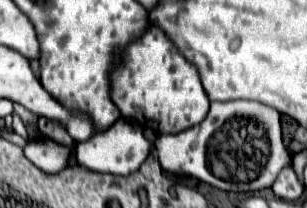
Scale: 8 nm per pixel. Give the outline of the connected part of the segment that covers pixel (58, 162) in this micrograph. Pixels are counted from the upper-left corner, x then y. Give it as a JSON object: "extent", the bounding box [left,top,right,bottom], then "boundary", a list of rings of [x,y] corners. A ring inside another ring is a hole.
{"extent":[24,140,70,174],"boundary":[[[30,140],[24,148],[24,154],[40,170],[44,170],[48,174],[54,174],[54,172],[60,172],[62,168],[66,168],[70,150],[66,146],[60,146],[60,144],[52,142],[52,140],[40,140],[40,142]]]}

